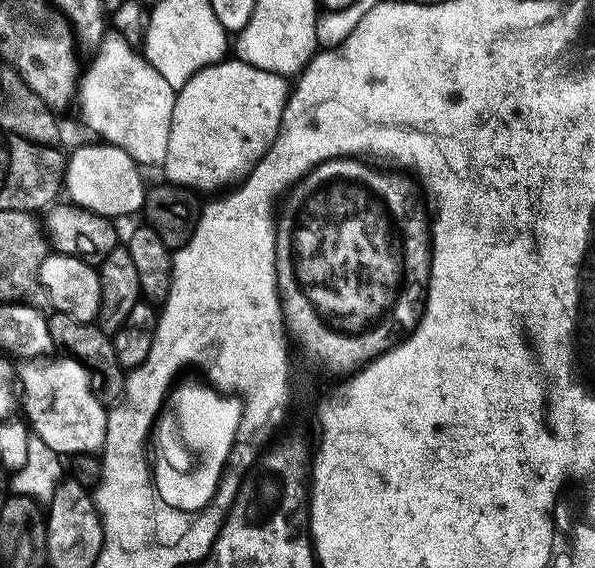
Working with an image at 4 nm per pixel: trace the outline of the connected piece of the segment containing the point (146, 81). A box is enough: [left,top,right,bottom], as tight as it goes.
[80,31,176,166]

